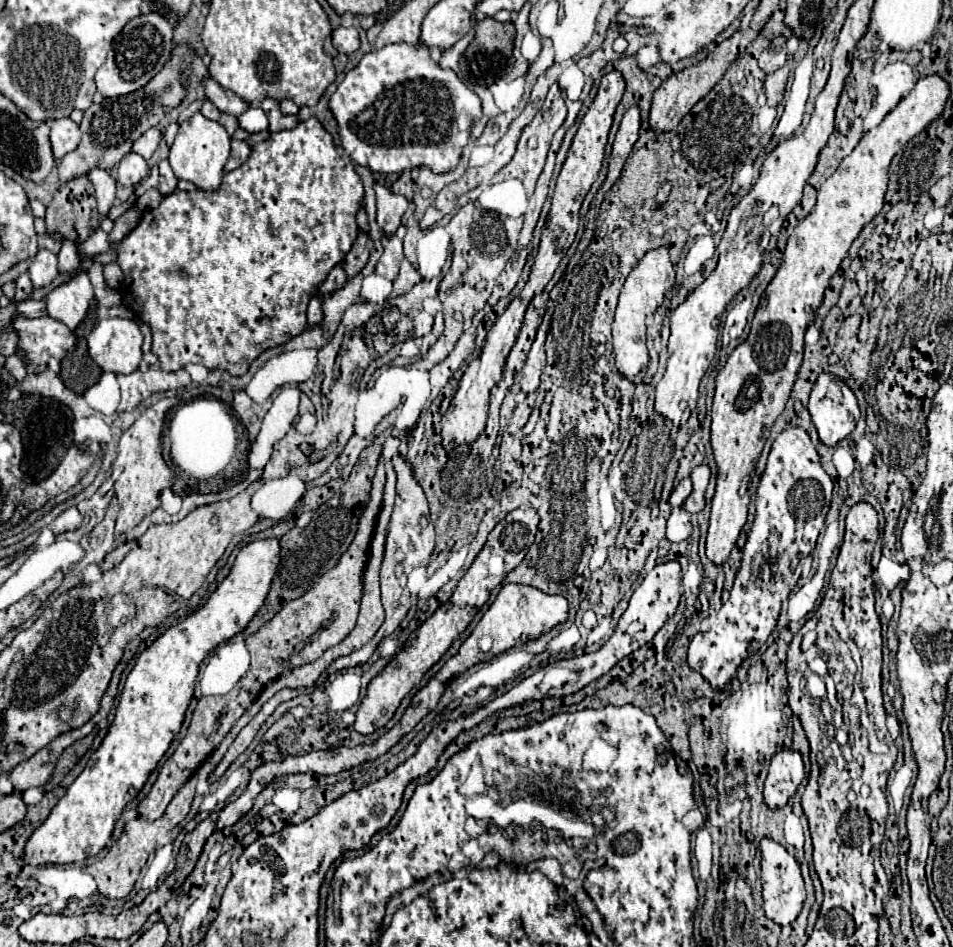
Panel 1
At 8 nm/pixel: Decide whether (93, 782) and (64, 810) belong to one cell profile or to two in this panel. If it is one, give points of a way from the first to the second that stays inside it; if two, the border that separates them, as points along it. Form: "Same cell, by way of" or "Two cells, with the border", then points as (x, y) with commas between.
Same cell, by way of (87, 806)

